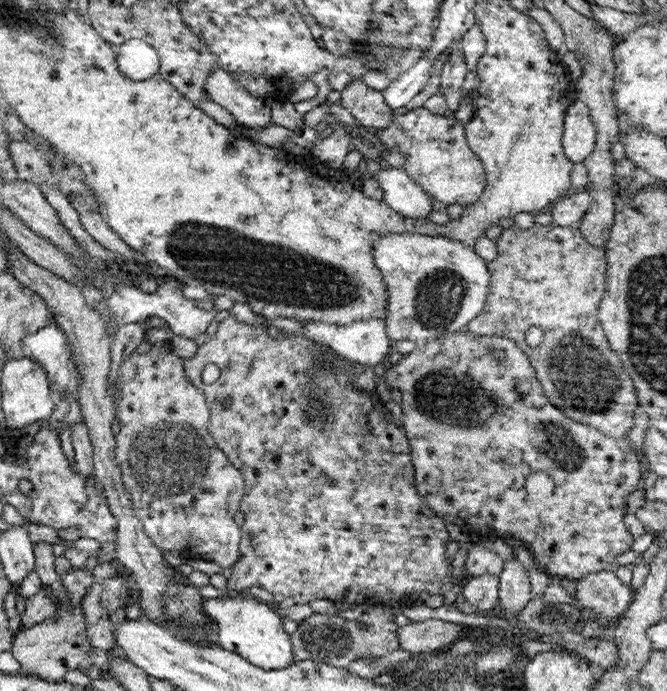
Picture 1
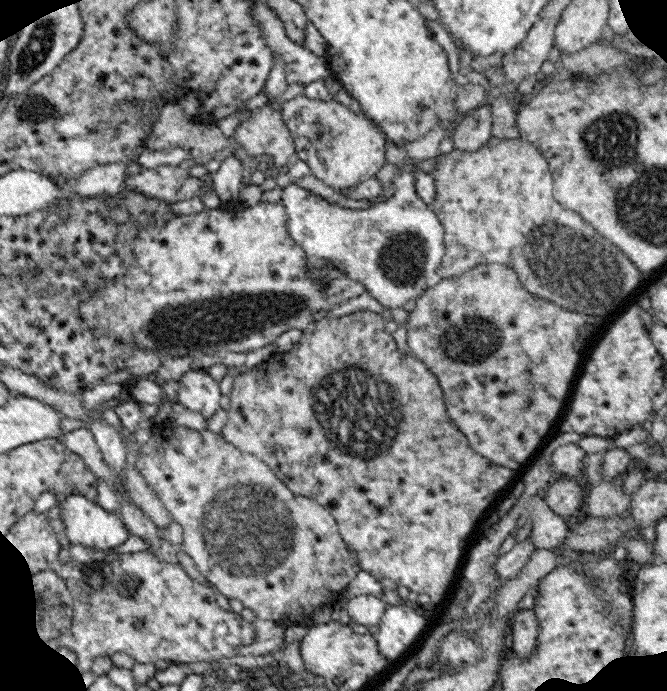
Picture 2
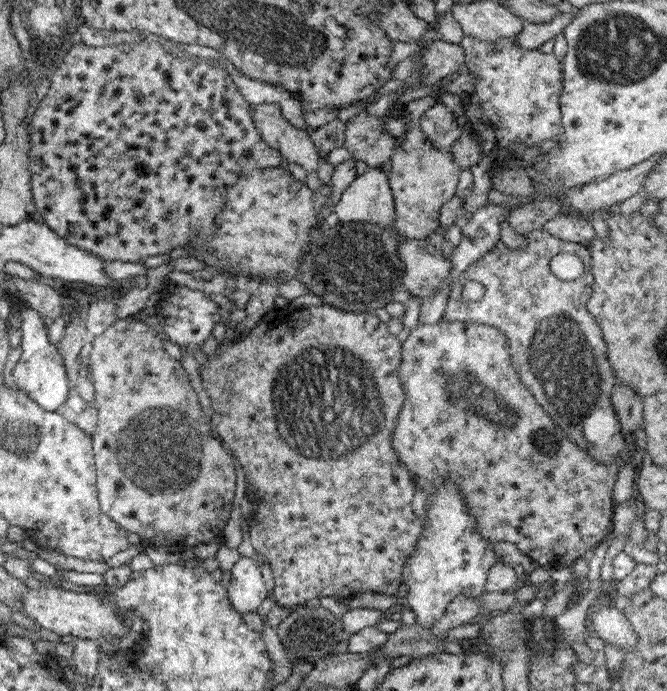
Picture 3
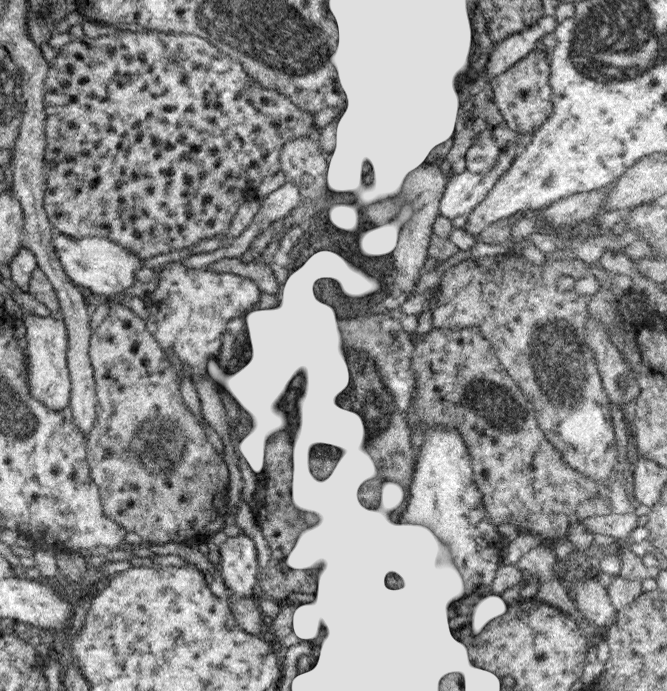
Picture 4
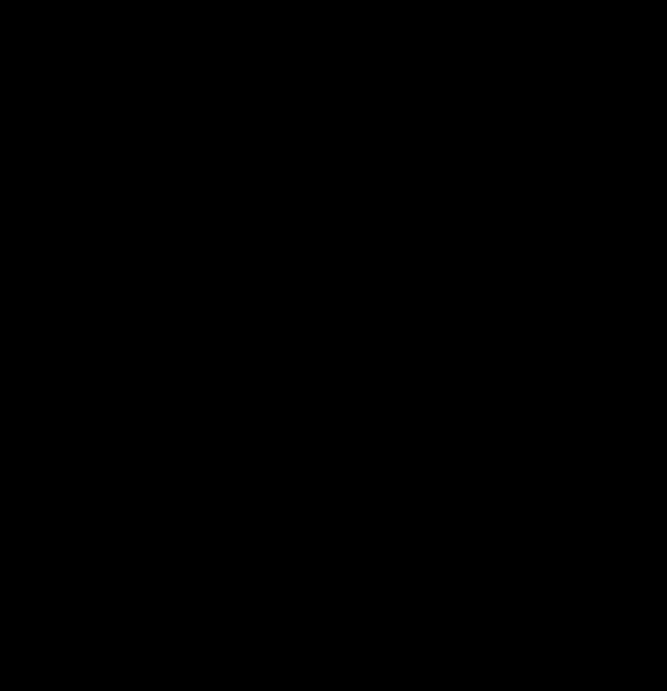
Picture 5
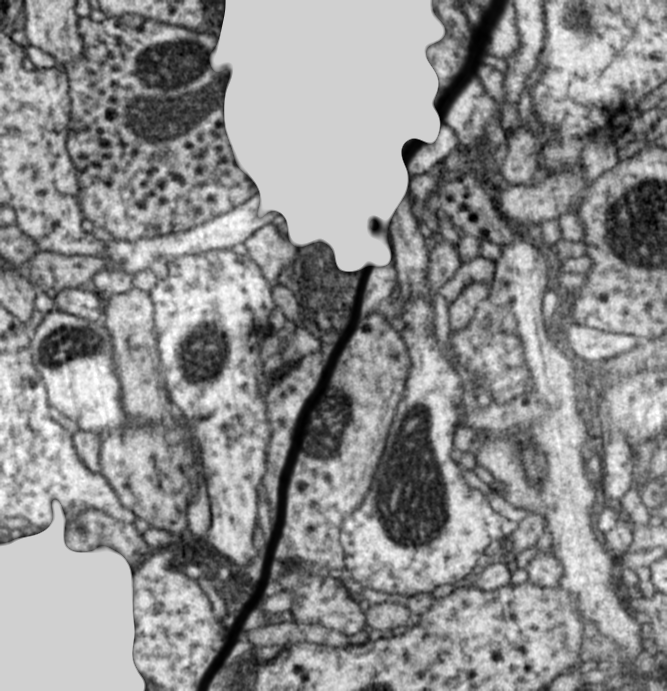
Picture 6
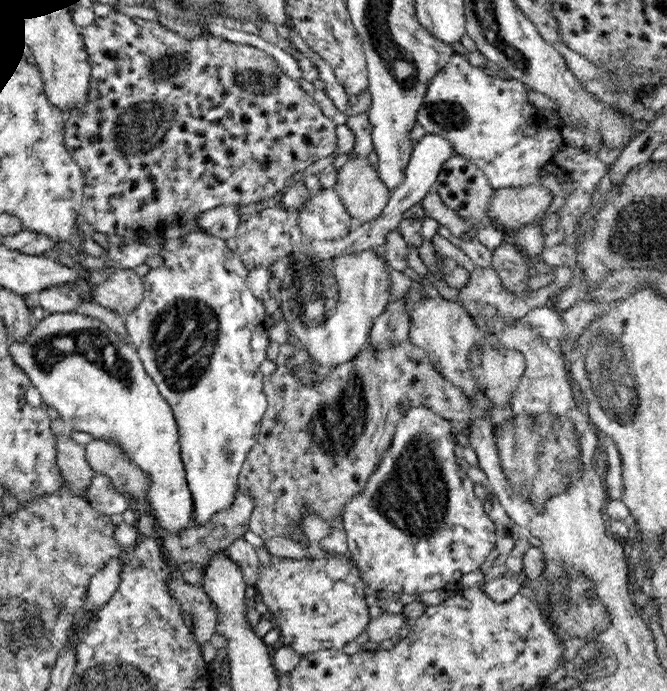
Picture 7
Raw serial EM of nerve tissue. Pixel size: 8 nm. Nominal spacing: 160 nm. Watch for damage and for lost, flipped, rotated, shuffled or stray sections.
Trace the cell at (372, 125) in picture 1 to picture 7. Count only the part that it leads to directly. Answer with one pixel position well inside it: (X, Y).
(357, 186)

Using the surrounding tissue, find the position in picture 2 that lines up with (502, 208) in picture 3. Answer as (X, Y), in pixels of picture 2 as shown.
(426, 152)

